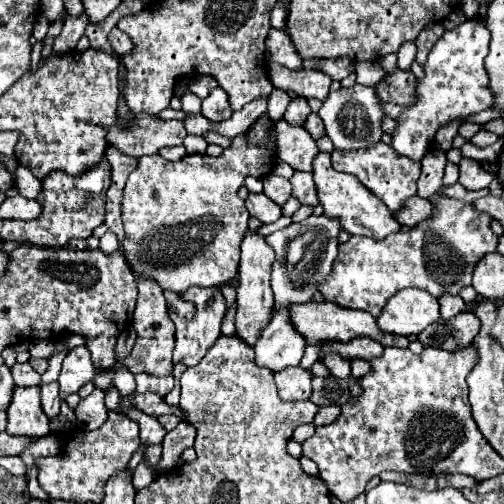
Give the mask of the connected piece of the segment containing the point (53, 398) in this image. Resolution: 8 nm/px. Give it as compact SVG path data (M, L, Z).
M58 382L42 384L42 408L50 418L54 418L60 412L60 394L58 394L58 390L60 390Z

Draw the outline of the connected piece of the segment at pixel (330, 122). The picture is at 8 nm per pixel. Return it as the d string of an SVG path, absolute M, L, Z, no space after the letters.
M354 84L352 88L340 88L336 92L330 92L328 98L324 100L324 106L320 108L320 118L326 126L326 136L332 140L336 150L360 150L372 144L378 144L382 138L382 118L384 114L384 104L372 86L360 86Z

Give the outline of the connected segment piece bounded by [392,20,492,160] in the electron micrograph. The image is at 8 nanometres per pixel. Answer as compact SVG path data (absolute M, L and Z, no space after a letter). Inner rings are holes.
M466 20L458 28L444 32L444 36L428 54L424 66L426 76L418 80L416 104L408 108L408 112L402 112L400 118L396 118L398 128L392 136L392 148L396 148L396 152L410 156L412 160L422 160L422 156L430 150L434 134L440 126L492 106L488 74L482 66L488 54L488 44L490 32L478 20Z

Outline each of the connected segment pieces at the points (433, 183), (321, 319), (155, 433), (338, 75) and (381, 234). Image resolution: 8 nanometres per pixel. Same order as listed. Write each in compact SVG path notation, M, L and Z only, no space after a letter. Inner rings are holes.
M438 148L430 150L422 160L422 176L418 182L418 196L428 198L432 192L440 192L442 188L442 176L446 166L446 154Z
M308 302L308 304L300 304L300 306L292 306L292 320L296 324L296 328L300 330L302 336L306 336L306 340L310 344L316 344L316 342L322 342L322 340L340 340L340 342L348 342L352 338L358 338L358 336L368 336L376 342L380 342L382 346L400 346L400 348L406 348L408 346L408 338L406 336L398 336L398 334L388 334L388 332L382 332L376 324L376 318L366 312L366 310L352 310L352 308L342 308L342 306L336 306L332 302Z
M136 408L128 410L126 414L128 414L128 416L132 416L132 420L136 420L136 422L138 422L142 444L152 446L152 444L160 444L160 442L164 440L166 430L164 430L164 426L162 426L156 418L152 418L152 416L148 416L148 414L144 414L144 412L140 412L140 410L136 410Z
M344 58L344 60L318 60L318 70L330 74L332 80L342 80L350 72L354 72L354 64L348 58Z
M320 152L314 160L314 184L318 190L318 200L324 208L326 216L332 218L340 218L342 228L350 234L358 234L358 236L368 236L374 240L384 240L388 234L398 232L400 224L396 222L396 218L392 216L392 212L388 212L388 206L384 206L384 202L374 196L368 188L364 188L364 184L360 184L360 180L352 174L344 174L332 168L330 162L330 154L328 152Z

